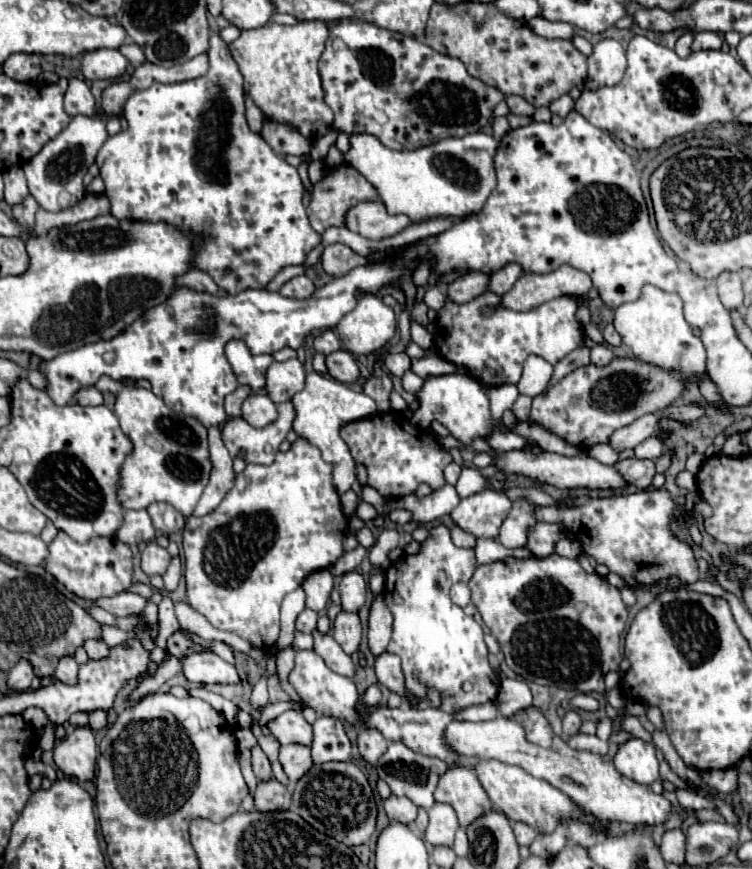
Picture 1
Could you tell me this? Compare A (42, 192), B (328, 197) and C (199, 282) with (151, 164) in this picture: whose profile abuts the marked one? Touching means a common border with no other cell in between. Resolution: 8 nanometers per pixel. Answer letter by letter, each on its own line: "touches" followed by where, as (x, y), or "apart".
A: touches (99, 148)
B: touches (310, 223)
C: touches (209, 277)

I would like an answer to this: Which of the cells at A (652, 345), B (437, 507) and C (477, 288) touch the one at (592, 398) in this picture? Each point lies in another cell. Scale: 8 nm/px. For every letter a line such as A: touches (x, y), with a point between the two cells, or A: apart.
A: touches (657, 365)
B: apart
C: apart

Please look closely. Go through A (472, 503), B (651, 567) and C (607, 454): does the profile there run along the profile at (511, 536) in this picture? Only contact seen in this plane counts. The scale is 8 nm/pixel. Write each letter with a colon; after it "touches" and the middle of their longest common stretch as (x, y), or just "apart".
A: touches (504, 517)
B: touches (535, 513)
C: apart

